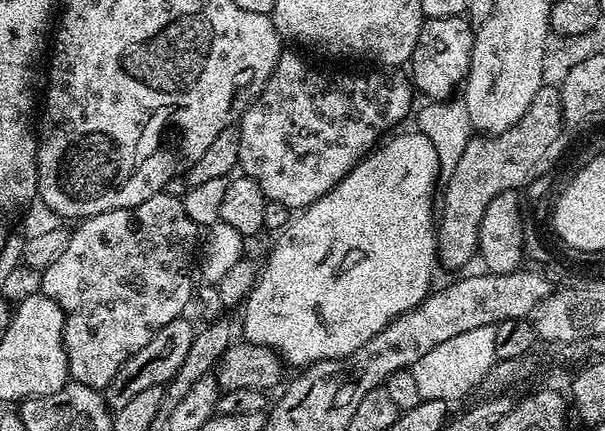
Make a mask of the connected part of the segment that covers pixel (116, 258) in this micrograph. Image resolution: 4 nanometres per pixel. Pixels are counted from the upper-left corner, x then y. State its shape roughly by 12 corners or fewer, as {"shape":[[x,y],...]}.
{"shape":[[179,194],[89,215],[44,268],[97,389],[194,295]]}

